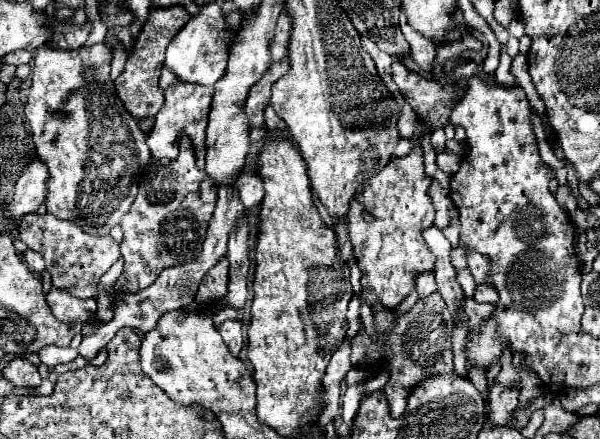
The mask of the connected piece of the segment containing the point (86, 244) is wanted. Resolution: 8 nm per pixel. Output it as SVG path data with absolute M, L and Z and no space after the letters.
M50 213L24 215L20 223L18 239L22 239L28 249L44 257L46 271L50 273L56 289L66 289L68 293L80 299L96 299L96 283L112 267L112 263L116 263L122 257L120 245L110 235L104 237L88 235L76 223L60 221Z

